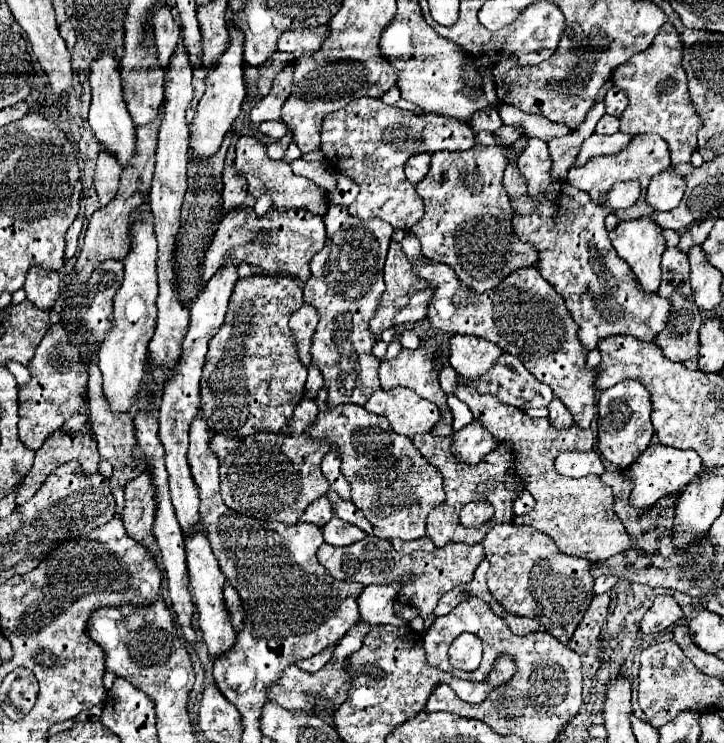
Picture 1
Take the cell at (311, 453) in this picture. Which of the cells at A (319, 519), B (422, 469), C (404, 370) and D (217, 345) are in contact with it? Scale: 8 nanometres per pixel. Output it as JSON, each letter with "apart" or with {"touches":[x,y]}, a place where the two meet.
{"A":{"touches":[309,505]},"B":{"touches":[312,424]},"C":"apart","D":{"touches":[263,431]}}

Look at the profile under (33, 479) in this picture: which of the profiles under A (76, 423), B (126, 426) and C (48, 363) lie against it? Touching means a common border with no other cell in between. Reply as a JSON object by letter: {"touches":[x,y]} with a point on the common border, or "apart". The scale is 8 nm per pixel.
{"A":{"touches":[72,431]},"B":{"touches":[95,444]},"C":{"touches":[45,439]}}

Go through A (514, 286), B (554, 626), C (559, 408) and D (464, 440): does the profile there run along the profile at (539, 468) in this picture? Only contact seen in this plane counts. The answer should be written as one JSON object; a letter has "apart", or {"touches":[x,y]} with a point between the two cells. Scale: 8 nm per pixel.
{"A":{"touches":[581,427]},"B":{"touches":[553,540]},"C":{"touches":[558,426]},"D":{"touches":[487,429]}}

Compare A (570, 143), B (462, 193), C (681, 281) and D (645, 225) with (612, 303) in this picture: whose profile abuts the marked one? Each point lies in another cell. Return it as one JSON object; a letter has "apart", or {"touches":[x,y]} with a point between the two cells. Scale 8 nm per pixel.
{"A":{"touches":[551,165]},"B":{"touches":[522,240]},"C":{"touches":[667,315]},"D":{"touches":[628,266]}}

